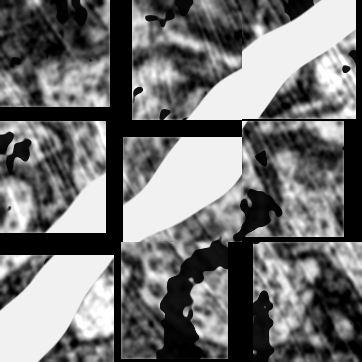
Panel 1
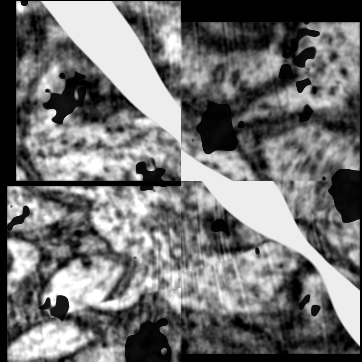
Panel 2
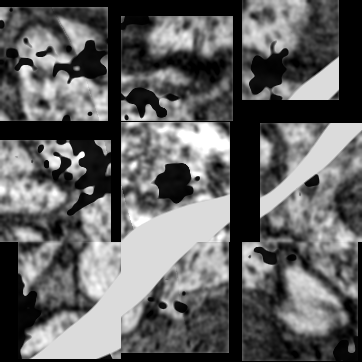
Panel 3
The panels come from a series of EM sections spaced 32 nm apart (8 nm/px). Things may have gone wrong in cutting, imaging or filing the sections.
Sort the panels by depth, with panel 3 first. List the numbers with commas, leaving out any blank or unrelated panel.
3, 2, 1

